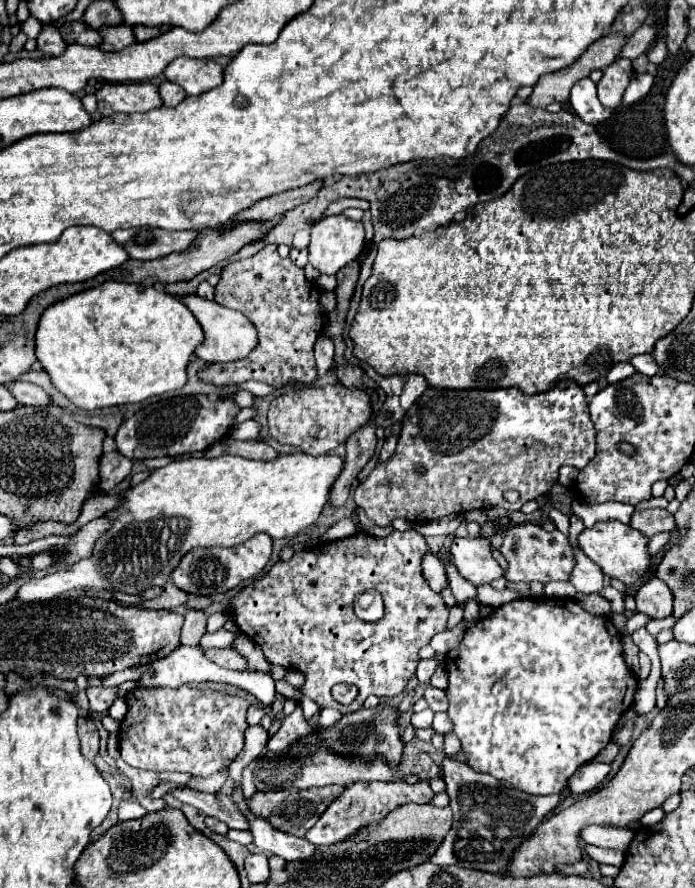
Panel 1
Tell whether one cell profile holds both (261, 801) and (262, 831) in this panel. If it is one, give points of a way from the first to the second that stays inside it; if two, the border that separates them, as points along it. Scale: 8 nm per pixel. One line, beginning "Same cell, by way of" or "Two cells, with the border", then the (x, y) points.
Two cells, with the border (247, 800), (248, 808), (256, 816), (269, 822), (276, 830), (286, 834), (293, 834), (298, 838), (305, 838)

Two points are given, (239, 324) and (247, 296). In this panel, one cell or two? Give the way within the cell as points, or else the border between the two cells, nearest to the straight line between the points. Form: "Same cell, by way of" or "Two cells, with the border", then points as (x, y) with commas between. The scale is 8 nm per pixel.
Two cells, with the border (255, 347), (257, 346), (258, 337), (256, 327), (252, 322), (242, 314), (241, 310), (226, 308), (223, 304), (217, 302)

